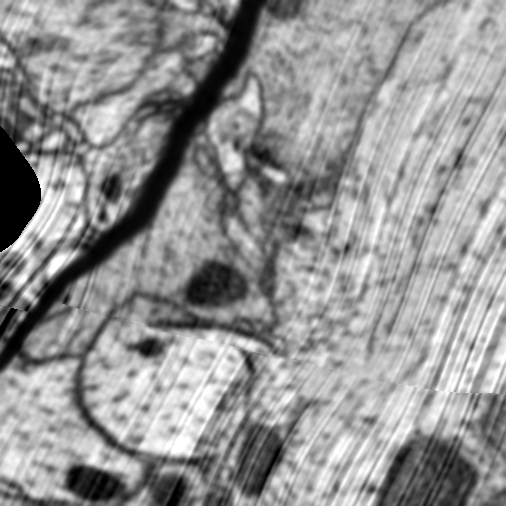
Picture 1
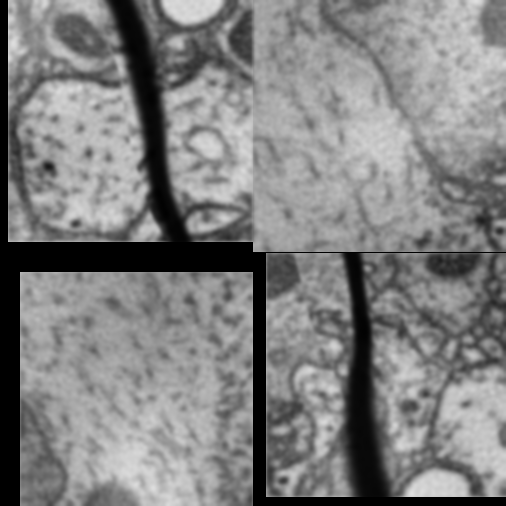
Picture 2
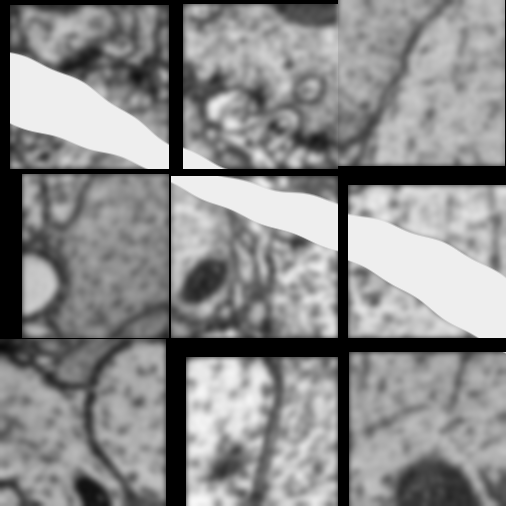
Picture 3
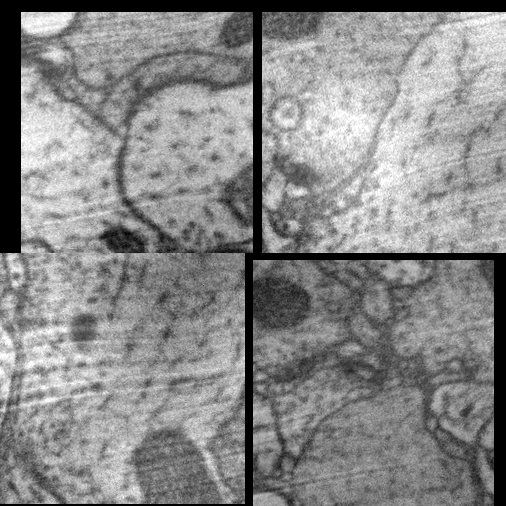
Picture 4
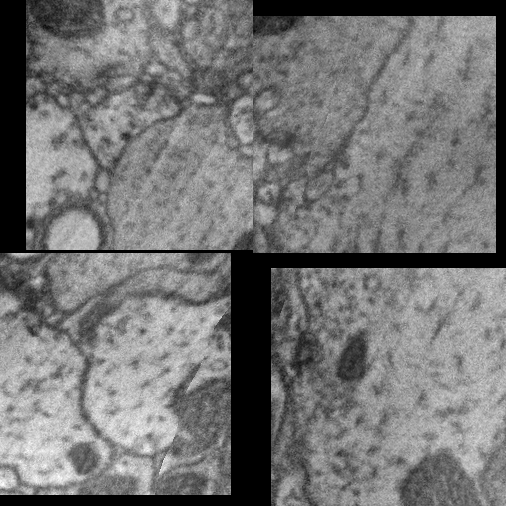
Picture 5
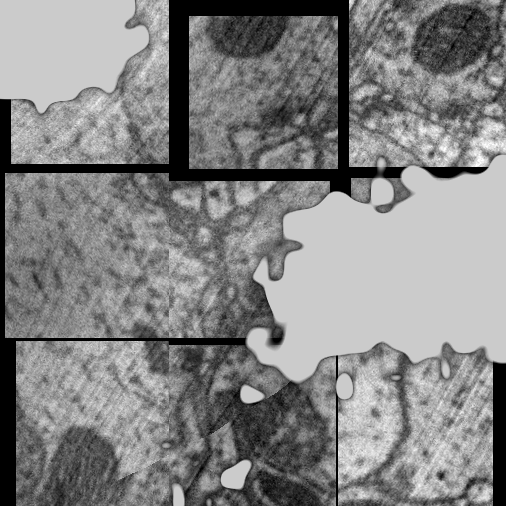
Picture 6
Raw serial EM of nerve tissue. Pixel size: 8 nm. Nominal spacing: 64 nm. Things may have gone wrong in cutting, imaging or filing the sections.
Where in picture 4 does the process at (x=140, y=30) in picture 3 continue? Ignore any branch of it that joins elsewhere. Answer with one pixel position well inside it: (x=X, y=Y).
(x=376, y=298)

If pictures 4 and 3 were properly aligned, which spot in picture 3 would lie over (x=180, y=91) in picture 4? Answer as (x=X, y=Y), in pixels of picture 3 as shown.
(x=136, y=346)

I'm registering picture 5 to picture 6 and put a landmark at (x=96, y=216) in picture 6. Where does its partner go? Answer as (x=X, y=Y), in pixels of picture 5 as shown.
(x=369, y=230)

